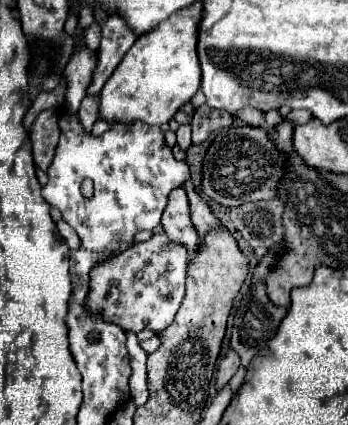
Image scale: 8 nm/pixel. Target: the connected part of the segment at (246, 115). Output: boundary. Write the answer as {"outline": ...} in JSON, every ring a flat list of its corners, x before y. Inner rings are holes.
{"outline":[[244,108,244,110,240,110,240,112,236,112,234,114,234,118,238,118,238,120,242,120,242,122,246,122,246,124,260,124,262,122,262,112,260,110,252,110,252,108]]}

